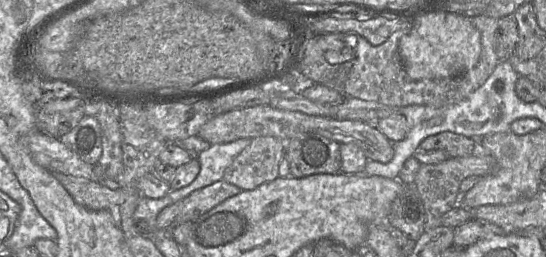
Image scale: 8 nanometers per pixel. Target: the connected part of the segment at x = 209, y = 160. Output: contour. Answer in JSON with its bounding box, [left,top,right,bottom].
[166,138,251,203]

